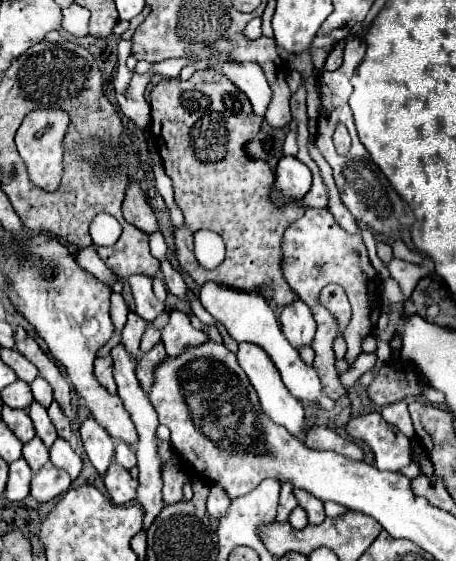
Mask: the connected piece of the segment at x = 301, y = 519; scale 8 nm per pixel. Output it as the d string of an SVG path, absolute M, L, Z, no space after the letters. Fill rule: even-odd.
M297 507L291 515L289 515L289 523L295 527L295 529L305 529L307 527L307 515L305 515L305 511L301 509L301 507Z

